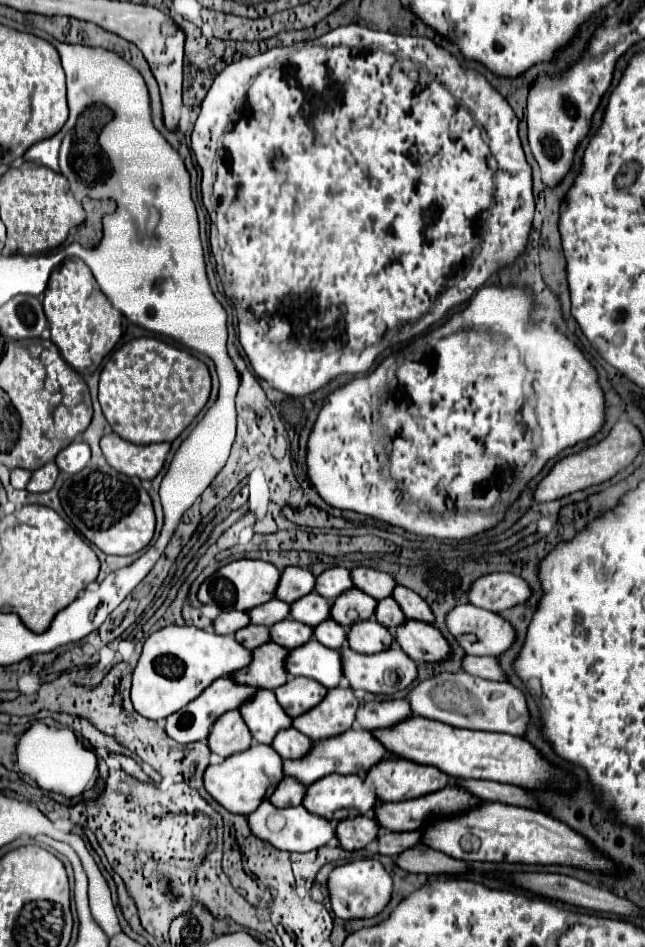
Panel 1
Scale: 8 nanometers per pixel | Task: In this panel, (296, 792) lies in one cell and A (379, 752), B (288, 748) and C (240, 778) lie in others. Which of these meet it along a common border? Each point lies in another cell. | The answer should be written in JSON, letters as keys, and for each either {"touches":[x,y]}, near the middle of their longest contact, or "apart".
{"A":{"touches":[297,779]},"B":"apart","C":{"touches":[275,787]}}

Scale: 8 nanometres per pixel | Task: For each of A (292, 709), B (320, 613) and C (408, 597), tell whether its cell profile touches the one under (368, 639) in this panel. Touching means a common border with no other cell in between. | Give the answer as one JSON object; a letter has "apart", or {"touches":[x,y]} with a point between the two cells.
{"A":"apart","B":"apart","C":"apart"}

